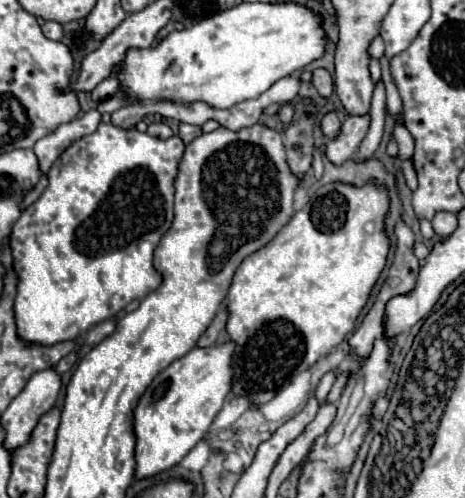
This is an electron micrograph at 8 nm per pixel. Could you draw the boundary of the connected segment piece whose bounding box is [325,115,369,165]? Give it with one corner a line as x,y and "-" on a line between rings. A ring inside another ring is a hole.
369,115
365,117
347,117
337,133
335,139
325,141
325,157
333,165
343,165
349,161
355,153
355,149
361,145
363,137
369,129

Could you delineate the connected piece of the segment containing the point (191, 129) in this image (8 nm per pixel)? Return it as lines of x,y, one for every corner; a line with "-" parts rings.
181,123
181,125
179,125
179,137
181,137
181,141
183,141
185,145
191,143
193,139
197,139
199,135
203,135
201,127
197,127
197,125
187,125
187,123

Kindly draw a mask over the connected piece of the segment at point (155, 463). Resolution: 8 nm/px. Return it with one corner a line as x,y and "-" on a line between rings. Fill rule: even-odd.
221,343
205,349
191,349
183,359
163,369
141,395
133,413
135,431
135,479
151,479
175,467
211,427
231,389
231,353
233,343

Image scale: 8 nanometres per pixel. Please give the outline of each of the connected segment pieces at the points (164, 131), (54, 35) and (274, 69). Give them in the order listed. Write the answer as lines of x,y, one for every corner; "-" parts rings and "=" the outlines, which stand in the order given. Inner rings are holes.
153,123
153,125
149,125
147,133
149,133
149,135
153,135
153,137
159,137
159,139
169,139
169,137
173,135
171,127
169,127
169,125
165,125
165,123
=
47,21
41,29
43,29
43,35
45,35
47,39
61,41
61,37
63,37
63,29
61,29
61,25
55,23
55,21
=
241,3
197,25
173,31
147,49
129,49
115,75
129,101
175,101
191,105
205,101
227,109
243,99
255,99
277,79
309,65
325,51
319,17
295,3

